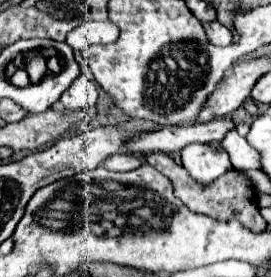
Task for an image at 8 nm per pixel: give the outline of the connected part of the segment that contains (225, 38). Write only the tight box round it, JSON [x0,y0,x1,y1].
[203,20,231,46]

